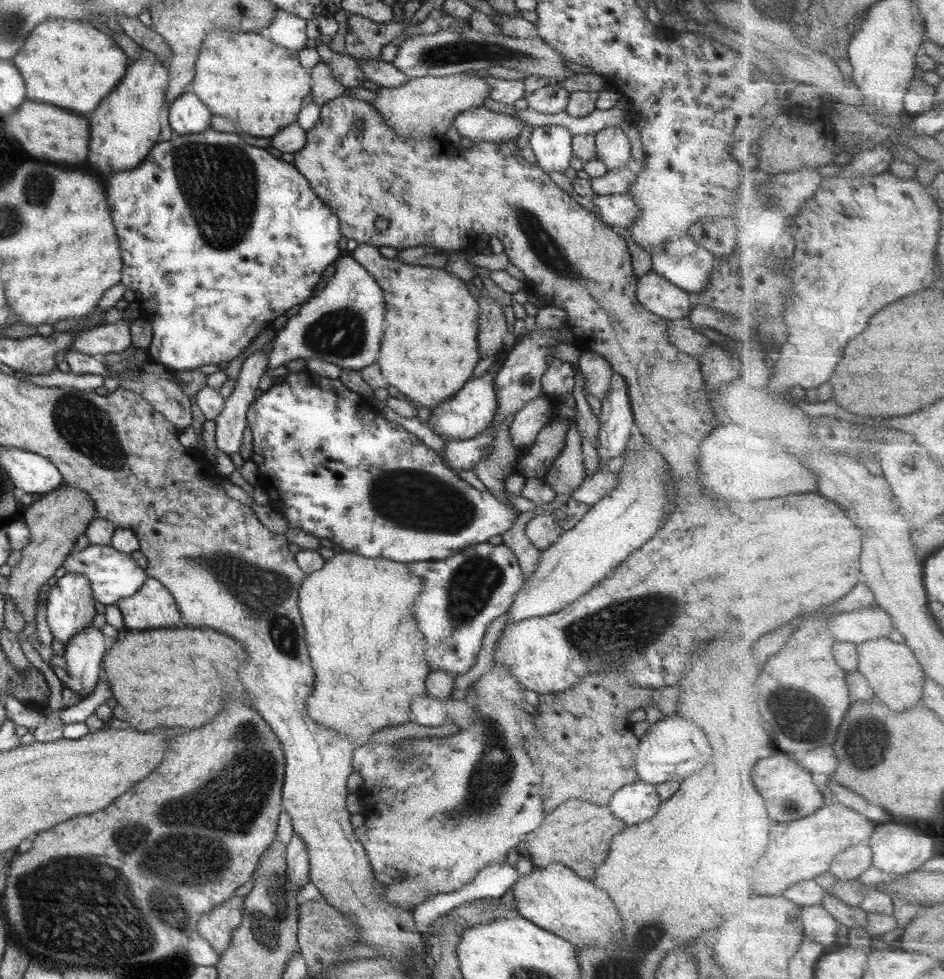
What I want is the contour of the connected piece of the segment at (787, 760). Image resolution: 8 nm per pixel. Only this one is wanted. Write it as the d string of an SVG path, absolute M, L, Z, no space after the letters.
M776 750L772 752L776 752L776 756L763 758L756 766L756 784L758 788L762 788L762 794L770 804L770 816L780 822L792 822L792 820L812 816L820 808L825 807L826 798L822 790L816 786L814 774L804 766L800 766L790 754Z

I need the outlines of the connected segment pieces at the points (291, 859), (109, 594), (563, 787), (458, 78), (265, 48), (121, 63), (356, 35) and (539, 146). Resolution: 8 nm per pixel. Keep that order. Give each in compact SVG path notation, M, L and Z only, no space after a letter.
M294 834L286 846L286 866L288 881L298 889L302 889L311 880L308 855L304 840L298 834Z
M88 545L82 550L70 552L64 559L63 567L66 572L78 572L86 576L90 580L95 602L104 605L115 605L117 600L134 596L147 577L145 569L134 560L132 555L118 552L116 548L106 545Z
M600 672L580 678L579 682L566 688L564 692L538 694L539 704L528 710L538 727L538 739L527 739L527 752L543 779L540 796L543 810L546 812L552 812L556 806L570 799L606 806L618 789L639 782L635 768L639 740L632 732L633 727L628 720L628 713L646 708L652 699L654 689L640 688L638 684L628 682L630 680L626 674Z
M458 73L442 77L422 77L409 79L398 88L382 87L374 90L376 96L368 101L386 119L398 135L408 139L418 139L422 135L443 139L452 120L466 110L482 106L490 94L490 83L484 77Z
M218 28L202 42L192 76L192 93L213 115L239 124L242 132L271 138L282 128L296 123L313 80L309 68L300 65L298 50L274 44L260 32L230 32Z
M52 18L34 26L14 64L26 80L28 100L54 104L78 116L89 114L126 76L128 58L110 35L78 20Z
M347 12L347 32L344 54L360 61L381 60L382 48L401 35L408 23L377 23L374 20Z
M560 125L534 126L530 133L530 147L536 164L546 174L564 172L572 160L572 134Z

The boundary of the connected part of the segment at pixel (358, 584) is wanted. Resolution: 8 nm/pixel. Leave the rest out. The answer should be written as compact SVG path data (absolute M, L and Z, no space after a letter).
M344 550L336 552L334 556L326 559L326 564L316 572L311 572L302 580L300 588L298 589L298 604L303 626L305 628L305 642L311 658L311 663L314 668L314 690L312 694L306 699L306 710L308 716L320 724L322 728L330 728L338 732L343 740L349 741L358 746L360 743L366 743L370 739L370 734L380 732L382 728L390 726L400 726L406 722L412 721L412 714L410 714L410 704L414 700L414 696L424 696L427 694L425 686L426 676L431 671L428 662L426 662L425 650L429 646L418 624L414 618L414 602L417 596L423 591L423 580L418 576L414 576L412 572L408 574L408 563L394 562L386 558L366 558Z

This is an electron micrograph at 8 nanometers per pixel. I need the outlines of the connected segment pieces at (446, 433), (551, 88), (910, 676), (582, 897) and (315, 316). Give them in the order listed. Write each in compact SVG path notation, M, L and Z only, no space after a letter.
M499 362L483 375L474 377L461 388L454 397L451 397L447 402L440 404L437 408L432 409L430 419L427 423L429 428L434 428L433 431L440 438L451 441L476 438L482 434L494 420L497 409L496 395L496 374L502 368Z
M551 82L526 96L528 108L542 114L558 114L566 110L570 92L558 82Z
M890 637L872 639L858 645L862 664L859 670L864 672L872 686L876 688L878 696L890 704L890 708L904 712L920 704L926 690L926 672L923 664L918 660L917 653L906 642L894 642Z
M550 864L542 870L519 876L512 892L518 916L572 942L574 946L598 946L620 938L618 930L622 930L622 920L608 894L598 890L590 880L576 876L563 864Z
M350 253L341 256L336 261L336 272L332 280L326 284L324 290L317 296L305 303L298 313L286 322L286 326L276 332L272 340L272 348L268 354L268 368L284 368L286 362L295 358L320 358L326 362L337 364L341 368L361 370L364 367L376 363L379 348L382 342L383 333L386 331L387 324L384 318L386 314L386 300L382 288L377 281L360 265Z

